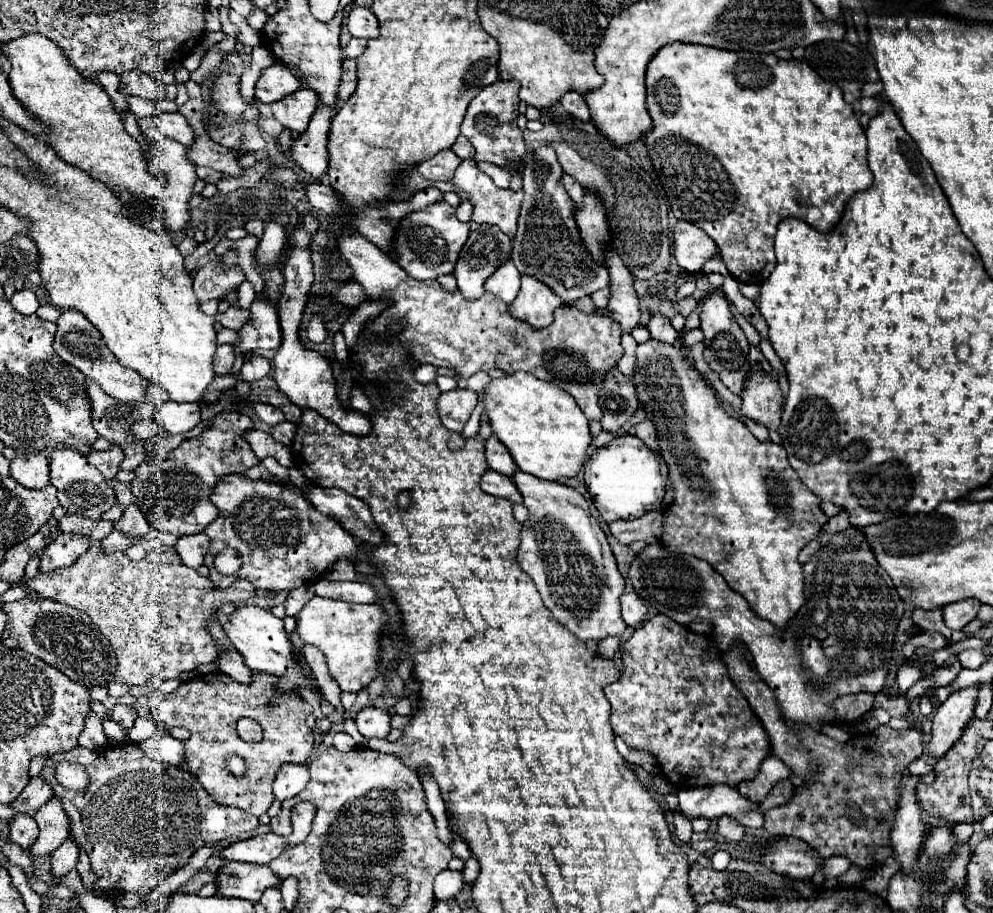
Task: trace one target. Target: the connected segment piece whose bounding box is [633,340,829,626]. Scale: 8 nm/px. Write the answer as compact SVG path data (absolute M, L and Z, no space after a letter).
M655 340L639 344L633 382L641 406L653 412L653 416L665 416L655 418L655 424L659 428L659 448L675 488L675 500L665 510L661 544L669 552L707 560L735 592L745 596L755 614L771 620L775 626L783 626L803 604L803 572L797 554L809 540L817 538L821 526L829 520L819 508L819 498L799 482L799 476L789 466L785 448L759 442L739 418L729 416L715 398L715 392L679 356L675 346Z

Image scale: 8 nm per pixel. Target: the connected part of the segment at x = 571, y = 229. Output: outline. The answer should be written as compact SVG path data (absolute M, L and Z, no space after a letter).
M543 146L539 150L533 152L531 160L535 164L525 164L523 166L523 190L525 190L525 198L523 198L523 206L521 206L521 216L519 216L519 228L513 240L513 262L515 266L521 270L521 274L529 274L539 278L541 282L545 282L547 286L551 286L567 304L579 302L585 296L605 288L609 284L609 276L607 276L607 268L603 264L597 264L593 260L593 256L589 254L589 250L585 248L585 242L581 238L581 232L577 228L575 222L575 204L569 198L569 194L563 188L563 168L557 162L557 154L551 146Z

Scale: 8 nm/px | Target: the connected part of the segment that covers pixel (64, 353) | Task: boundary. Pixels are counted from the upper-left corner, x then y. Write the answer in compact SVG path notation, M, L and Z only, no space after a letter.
M65 310L59 316L57 326L59 328L57 328L57 334L53 340L53 348L59 354L59 358L63 358L67 364L81 370L87 378L95 380L109 396L113 396L121 402L145 402L147 388L149 388L147 380L119 364L119 360L113 356L113 352L103 342L99 330L95 330L95 326L91 326L91 322L87 322L87 318L83 318L83 314L79 314L77 310Z

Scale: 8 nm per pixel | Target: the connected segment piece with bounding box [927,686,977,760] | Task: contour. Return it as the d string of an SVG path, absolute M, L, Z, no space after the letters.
M969 686L965 690L951 694L939 706L939 710L933 716L933 730L927 742L929 758L937 760L949 750L949 746L953 746L955 738L959 738L961 734L963 724L967 724L973 718L975 698L977 698L977 686Z

